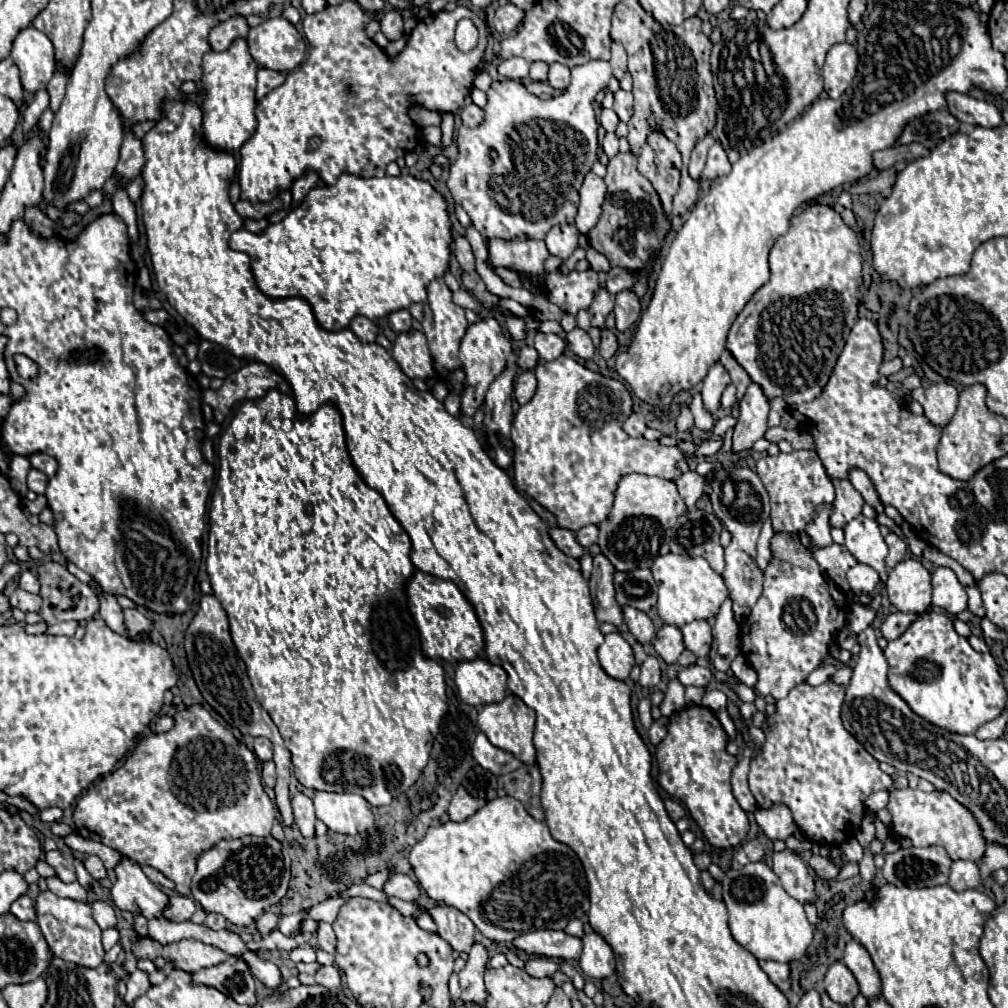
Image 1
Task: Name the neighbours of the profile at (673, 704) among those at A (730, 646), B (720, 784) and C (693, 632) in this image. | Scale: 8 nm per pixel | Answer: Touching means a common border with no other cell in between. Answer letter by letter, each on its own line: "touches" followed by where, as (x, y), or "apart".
A: apart
B: touches (677, 712)
C: apart

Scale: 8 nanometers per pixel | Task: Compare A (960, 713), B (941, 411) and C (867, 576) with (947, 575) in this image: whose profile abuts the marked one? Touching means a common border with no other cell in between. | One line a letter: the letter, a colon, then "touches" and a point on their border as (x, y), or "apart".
A: touches (943, 610)
B: apart
C: apart

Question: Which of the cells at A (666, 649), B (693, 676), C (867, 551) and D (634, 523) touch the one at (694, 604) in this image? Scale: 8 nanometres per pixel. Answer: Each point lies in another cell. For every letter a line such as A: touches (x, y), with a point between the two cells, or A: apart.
A: touches (672, 624)
B: apart
C: apart
D: touches (658, 556)

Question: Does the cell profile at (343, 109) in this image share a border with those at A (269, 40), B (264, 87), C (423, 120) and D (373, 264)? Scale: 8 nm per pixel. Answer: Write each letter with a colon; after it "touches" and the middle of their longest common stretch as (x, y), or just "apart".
A: touches (305, 56)
B: touches (274, 88)
C: touches (422, 106)
D: touches (352, 174)

